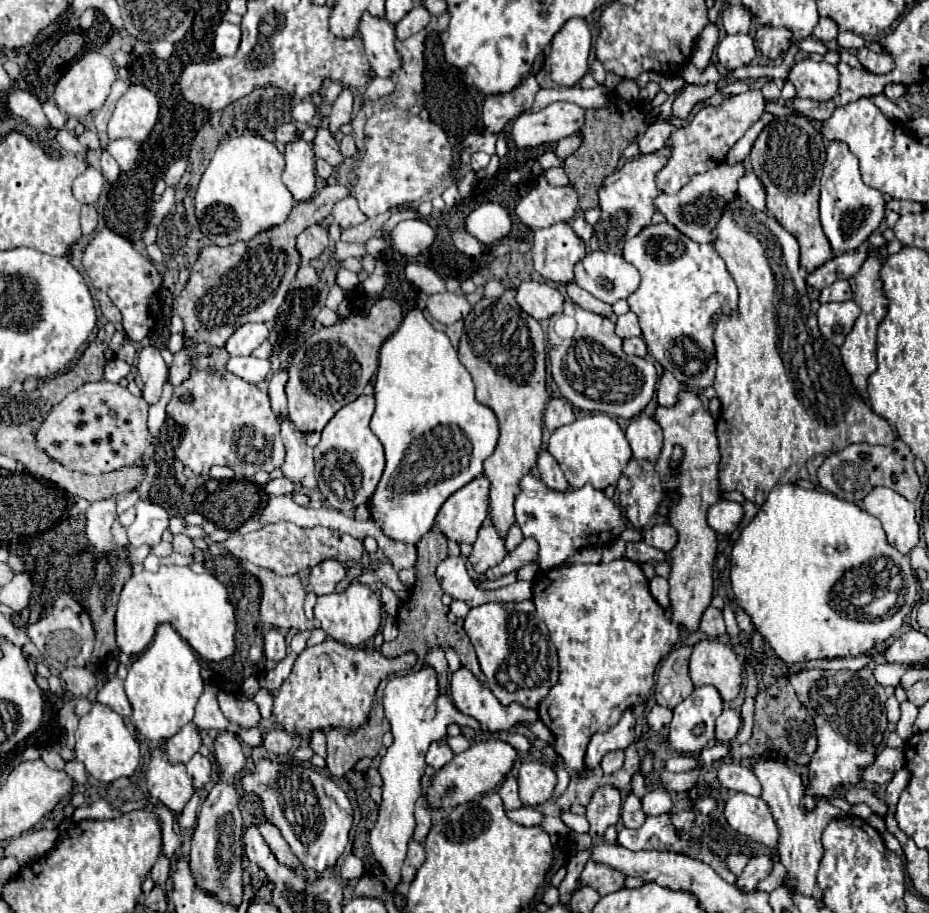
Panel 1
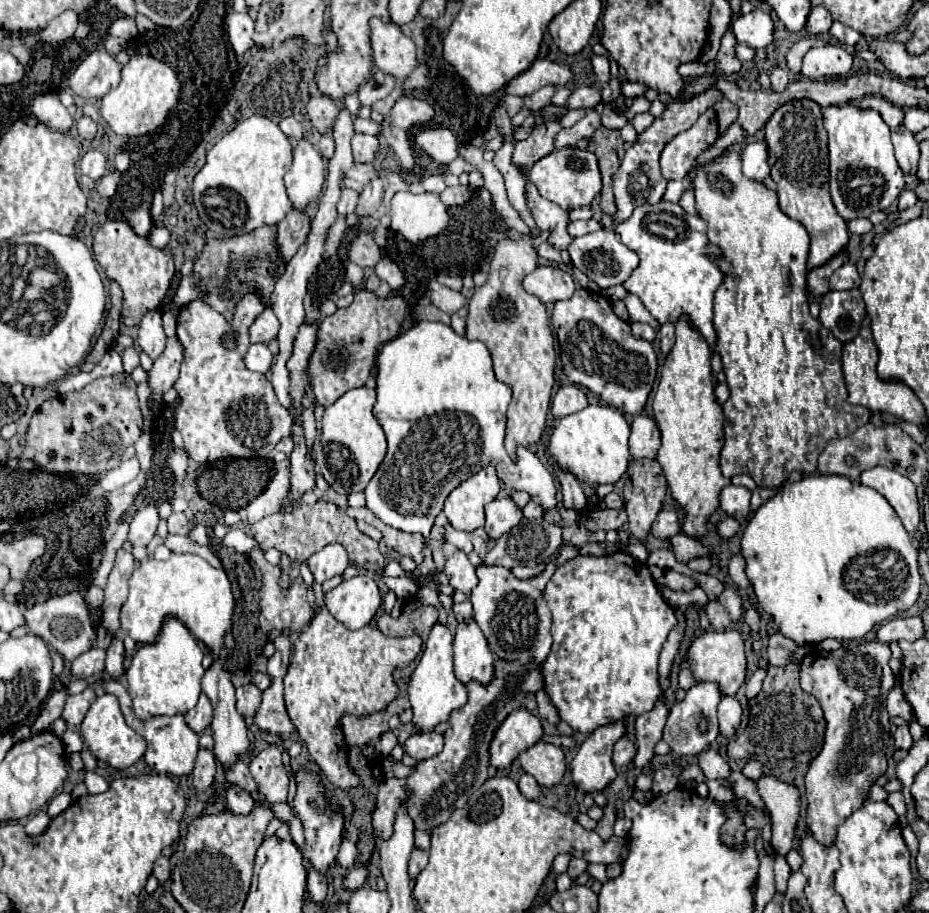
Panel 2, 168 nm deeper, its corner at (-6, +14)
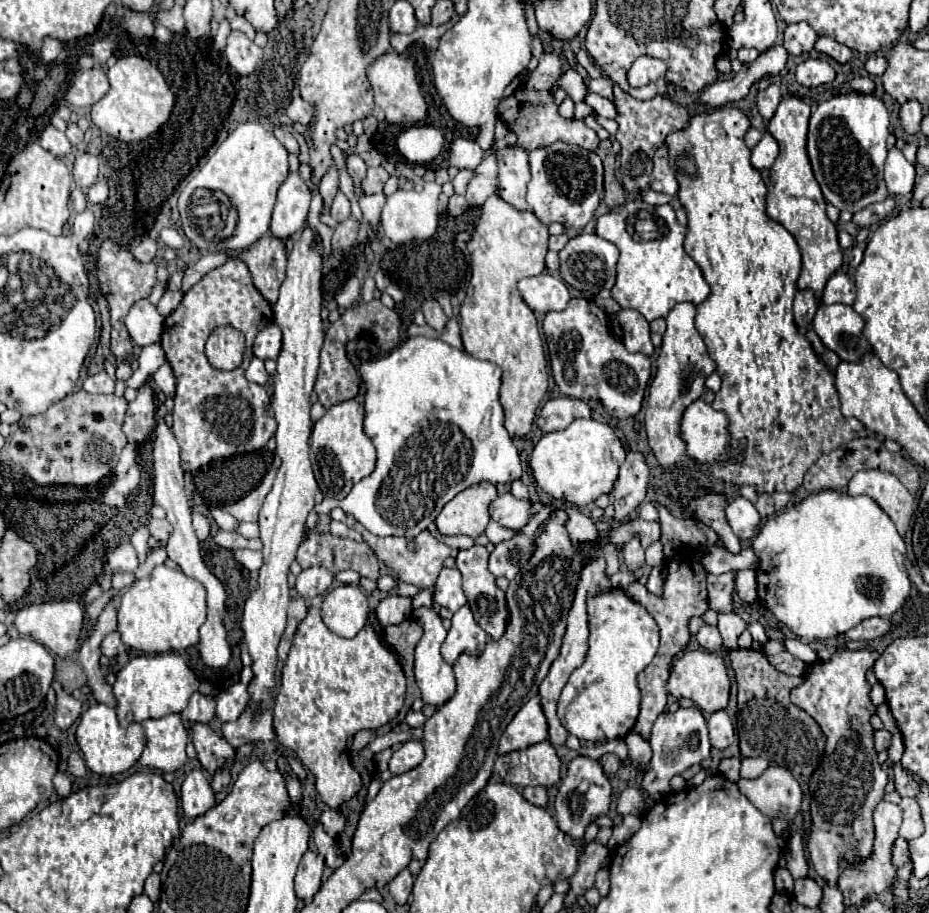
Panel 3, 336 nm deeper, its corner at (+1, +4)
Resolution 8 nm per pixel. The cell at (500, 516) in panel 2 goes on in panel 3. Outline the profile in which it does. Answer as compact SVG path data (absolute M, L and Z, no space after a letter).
M511 493L499 495L489 507L491 519L513 531L519 531L529 523L529 519L533 517L529 509L531 509L529 499L517 499Z

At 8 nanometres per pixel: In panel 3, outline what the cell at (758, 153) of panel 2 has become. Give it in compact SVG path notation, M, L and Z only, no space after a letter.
M765 131L759 145L751 151L751 165L755 169L767 169L773 165L777 155L779 155L779 145L777 145L775 137L769 131Z

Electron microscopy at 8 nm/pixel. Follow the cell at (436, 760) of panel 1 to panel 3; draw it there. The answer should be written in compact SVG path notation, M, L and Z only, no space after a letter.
M407 741L389 759L389 771L391 775L401 775L405 771L411 771L421 763L423 757L425 757L425 749L421 747L421 741Z

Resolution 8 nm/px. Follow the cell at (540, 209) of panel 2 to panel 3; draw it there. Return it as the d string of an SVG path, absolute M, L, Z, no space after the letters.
M519 145L503 147L497 151L499 163L499 195L521 211L531 209L525 201L525 187L529 183L529 161L527 151Z

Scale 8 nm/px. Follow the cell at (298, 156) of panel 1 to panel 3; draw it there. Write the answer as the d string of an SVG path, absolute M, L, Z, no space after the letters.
M289 173L285 183L279 187L277 205L273 209L269 231L277 239L289 239L305 227L309 211L311 191L299 173Z

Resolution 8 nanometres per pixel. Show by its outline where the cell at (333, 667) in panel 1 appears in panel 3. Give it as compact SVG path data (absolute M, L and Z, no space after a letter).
M311 607L299 623L287 661L281 670L281 685L273 705L275 739L297 753L303 765L315 775L315 785L321 799L339 809L361 789L361 777L347 761L347 743L361 729L379 729L397 717L405 703L405 674L397 655L381 641L371 625L365 625L353 639L343 639L331 633L321 621L319 609Z

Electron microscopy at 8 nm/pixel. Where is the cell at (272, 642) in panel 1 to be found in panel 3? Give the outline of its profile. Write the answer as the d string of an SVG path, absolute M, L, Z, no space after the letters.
M249 707L235 721L223 723L221 735L231 747L239 747L247 741L271 741L275 739L273 715L271 711L261 711L255 715L253 707Z

